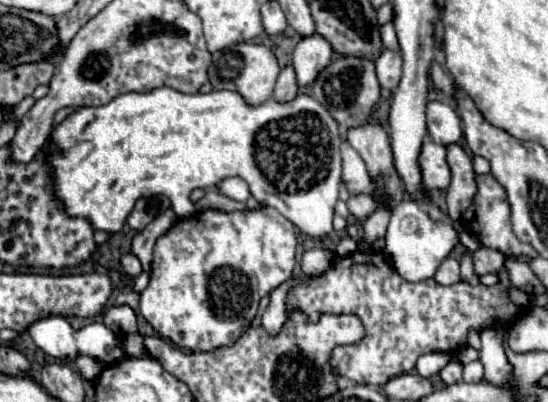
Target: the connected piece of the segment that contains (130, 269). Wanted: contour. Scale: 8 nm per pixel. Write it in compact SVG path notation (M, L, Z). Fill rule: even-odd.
M128 253L128 255L122 257L122 267L124 267L126 275L130 275L130 277L136 277L136 275L142 273L142 267L140 267L138 259L132 253Z

